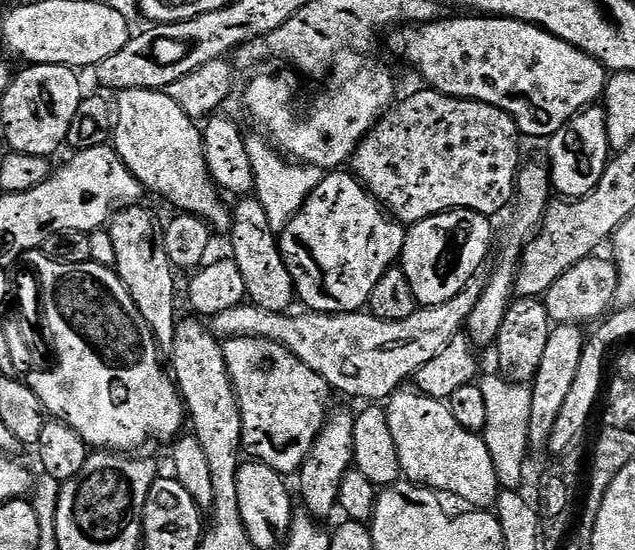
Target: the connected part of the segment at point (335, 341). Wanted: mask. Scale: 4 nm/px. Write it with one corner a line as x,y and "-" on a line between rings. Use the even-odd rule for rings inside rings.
474,276
454,299
435,307
417,308
410,319
401,321
378,319
367,311
274,313
245,303
211,317
210,328
217,339
261,337
276,341
306,363
310,371
322,375
335,392
337,389
348,397
361,397
364,403
380,403
397,392
407,377
408,380
415,378
419,369
430,363
430,359
467,326
470,311
474,311
474,303
478,303
484,290
484,282
483,276

